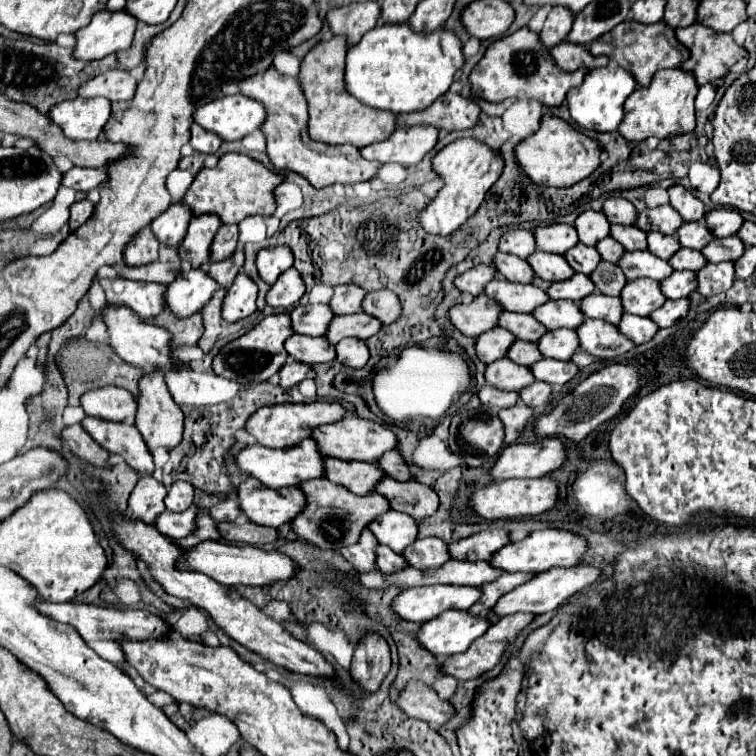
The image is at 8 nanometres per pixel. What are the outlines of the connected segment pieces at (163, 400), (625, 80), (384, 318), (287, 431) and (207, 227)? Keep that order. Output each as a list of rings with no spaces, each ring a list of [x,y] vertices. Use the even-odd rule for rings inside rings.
[[[156,370],[156,374],[144,374],[138,382],[138,410],[136,410],[136,428],[140,430],[144,442],[148,444],[150,450],[162,446],[166,450],[174,448],[180,444],[182,440],[182,430],[184,430],[184,412],[180,410],[180,406],[172,400],[166,382],[164,382],[164,374]]]
[[[608,64],[604,68],[594,68],[584,76],[584,82],[578,88],[572,88],[566,96],[570,116],[588,130],[596,132],[612,132],[620,126],[624,118],[624,100],[636,90],[634,76],[620,68],[618,64]]]
[[[378,290],[378,292],[368,292],[364,296],[364,308],[362,312],[372,314],[372,318],[380,318],[384,326],[392,324],[400,316],[400,302],[398,296],[390,290]]]
[[[318,400],[318,402],[310,402],[310,404],[276,404],[276,406],[262,406],[260,410],[256,410],[248,422],[246,422],[246,432],[250,436],[256,438],[256,442],[260,446],[266,448],[288,448],[288,446],[296,446],[296,442],[310,438],[312,428],[328,424],[328,422],[336,422],[344,416],[344,408],[340,402],[326,402],[326,400]]]
[[[202,214],[190,220],[186,238],[180,246],[180,258],[198,268],[210,260],[210,244],[220,228],[220,218],[216,214]]]

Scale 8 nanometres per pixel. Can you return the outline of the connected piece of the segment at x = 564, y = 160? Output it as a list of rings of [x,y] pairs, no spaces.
[[[544,116],[540,130],[516,146],[516,160],[528,178],[538,186],[556,188],[572,186],[592,174],[600,166],[600,154],[602,146],[596,140],[580,134],[558,116]]]

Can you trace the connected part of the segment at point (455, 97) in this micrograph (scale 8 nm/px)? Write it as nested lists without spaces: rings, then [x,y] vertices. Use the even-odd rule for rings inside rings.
[[[446,92],[440,96],[428,110],[400,114],[398,126],[414,126],[414,124],[430,124],[440,130],[468,130],[478,124],[480,106],[474,100],[468,100],[456,92]]]

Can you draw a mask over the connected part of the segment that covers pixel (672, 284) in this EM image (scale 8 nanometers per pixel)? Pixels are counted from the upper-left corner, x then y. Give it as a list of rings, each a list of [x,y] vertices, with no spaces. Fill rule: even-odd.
[[[690,270],[672,272],[668,278],[664,278],[664,282],[660,282],[660,290],[670,300],[688,298],[688,294],[696,290],[696,274]]]

